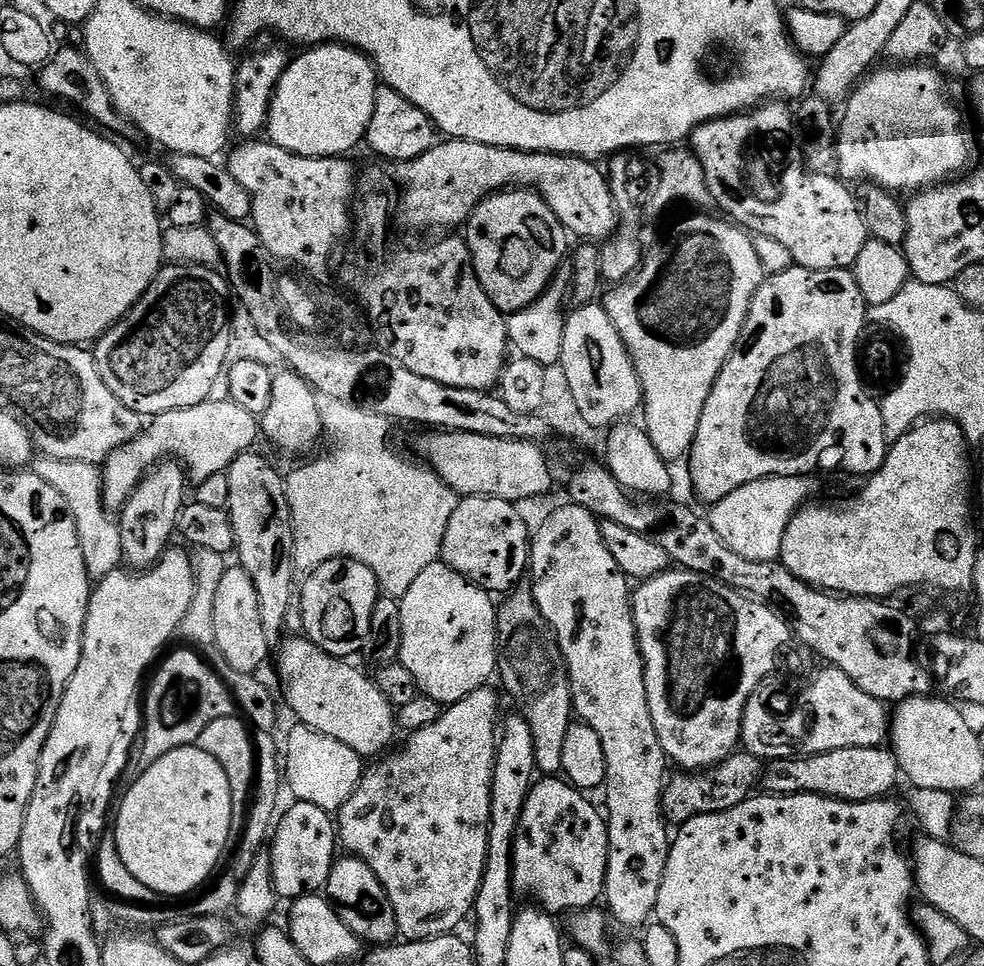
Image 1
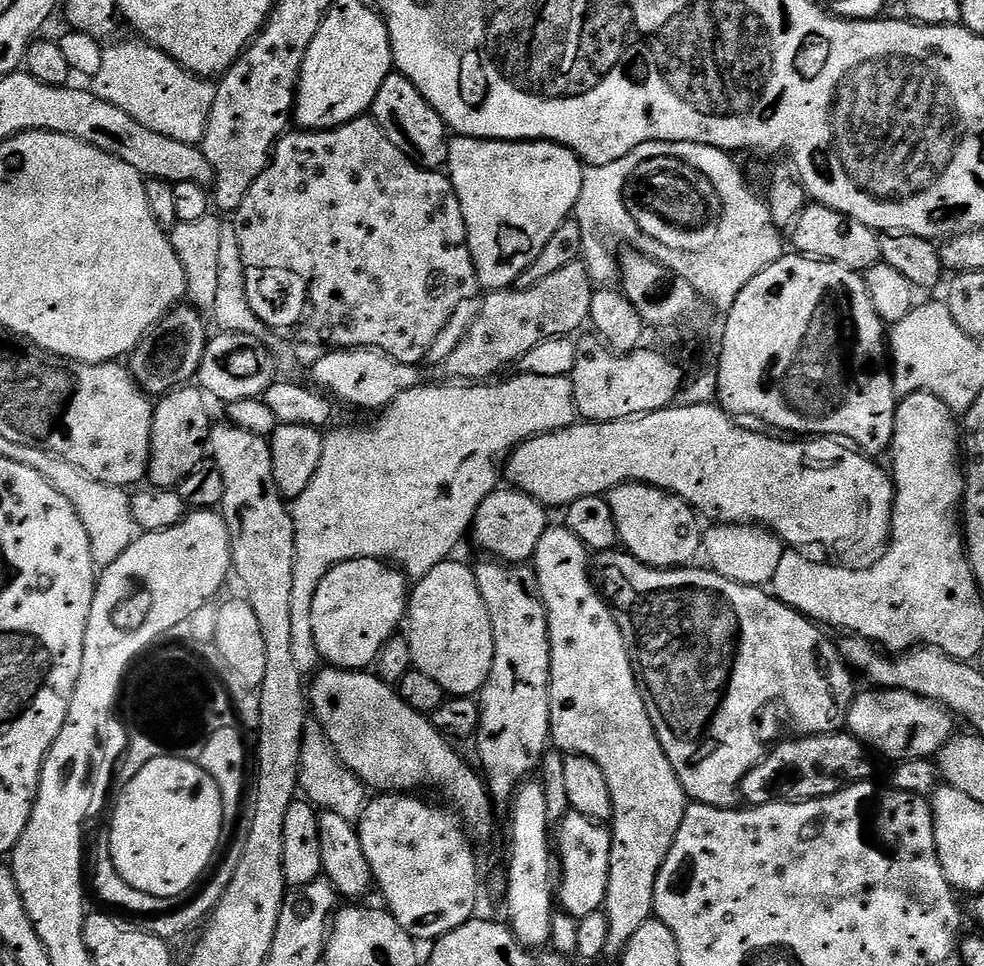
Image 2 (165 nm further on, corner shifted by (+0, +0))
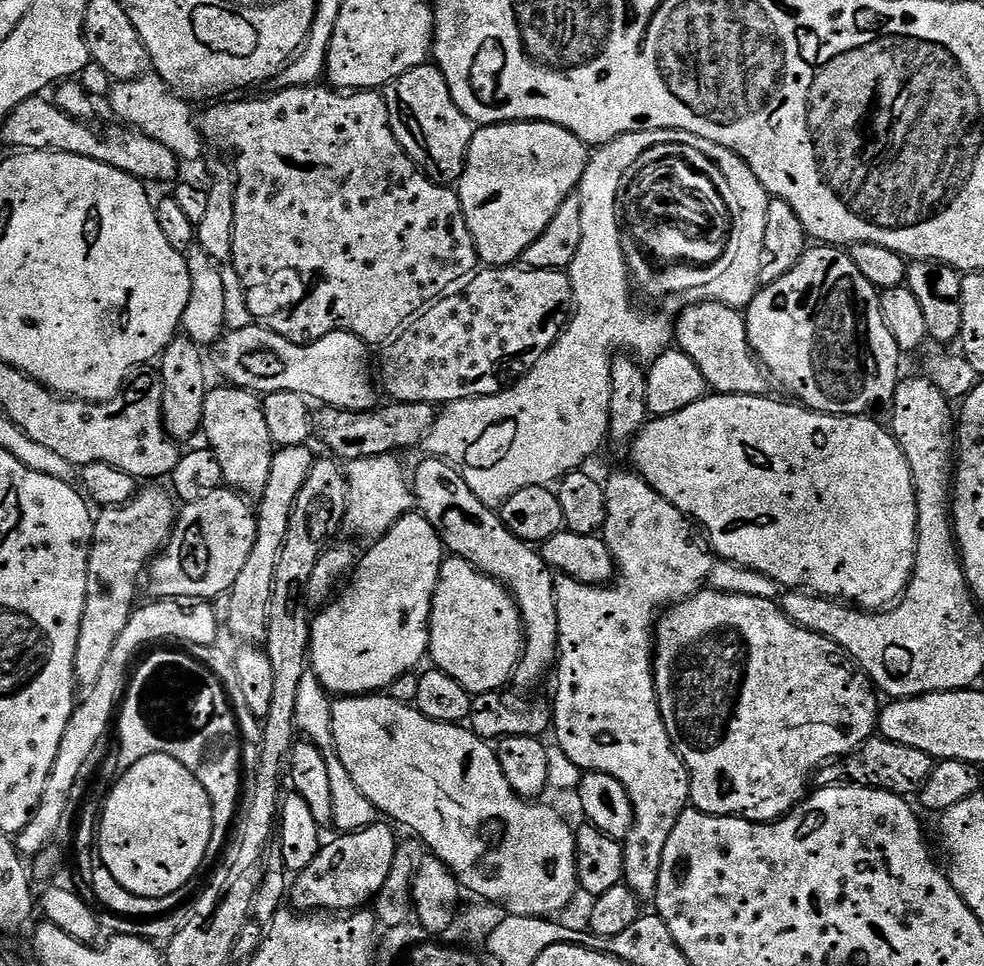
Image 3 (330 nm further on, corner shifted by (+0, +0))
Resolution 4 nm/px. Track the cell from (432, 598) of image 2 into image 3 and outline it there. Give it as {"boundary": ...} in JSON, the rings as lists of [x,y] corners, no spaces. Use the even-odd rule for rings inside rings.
{"boundary":[[[449,555],[445,559],[444,565],[440,568],[440,581],[434,590],[434,598],[432,599],[432,613],[430,614],[430,626],[428,627],[428,656],[433,660],[435,667],[439,671],[450,674],[450,678],[454,678],[454,682],[458,682],[458,686],[462,686],[467,692],[473,696],[481,696],[487,692],[499,693],[500,687],[504,683],[511,681],[516,674],[516,667],[520,661],[520,656],[524,653],[524,619],[520,617],[520,607],[516,605],[516,598],[504,587],[500,581],[492,576],[480,572],[470,562],[466,562],[460,556]]]}

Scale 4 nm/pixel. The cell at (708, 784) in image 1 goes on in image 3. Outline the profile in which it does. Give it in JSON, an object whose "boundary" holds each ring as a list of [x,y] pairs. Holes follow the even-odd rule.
{"boundary":[[[874,734],[848,756],[831,761],[815,773],[814,780],[819,787],[855,786],[877,788],[893,792],[896,796],[915,797],[930,778],[934,761],[930,754],[917,750],[915,746],[902,746],[902,742],[890,742],[885,736]]]}

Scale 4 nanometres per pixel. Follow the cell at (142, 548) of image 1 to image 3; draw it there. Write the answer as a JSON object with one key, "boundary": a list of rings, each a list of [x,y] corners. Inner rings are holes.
{"boundary":[[[180,334],[168,343],[158,360],[158,371],[162,378],[164,393],[162,394],[162,414],[164,429],[177,442],[185,442],[202,428],[202,410],[206,402],[206,394],[210,387],[208,372],[204,369],[204,356],[201,345],[191,337]]]}

